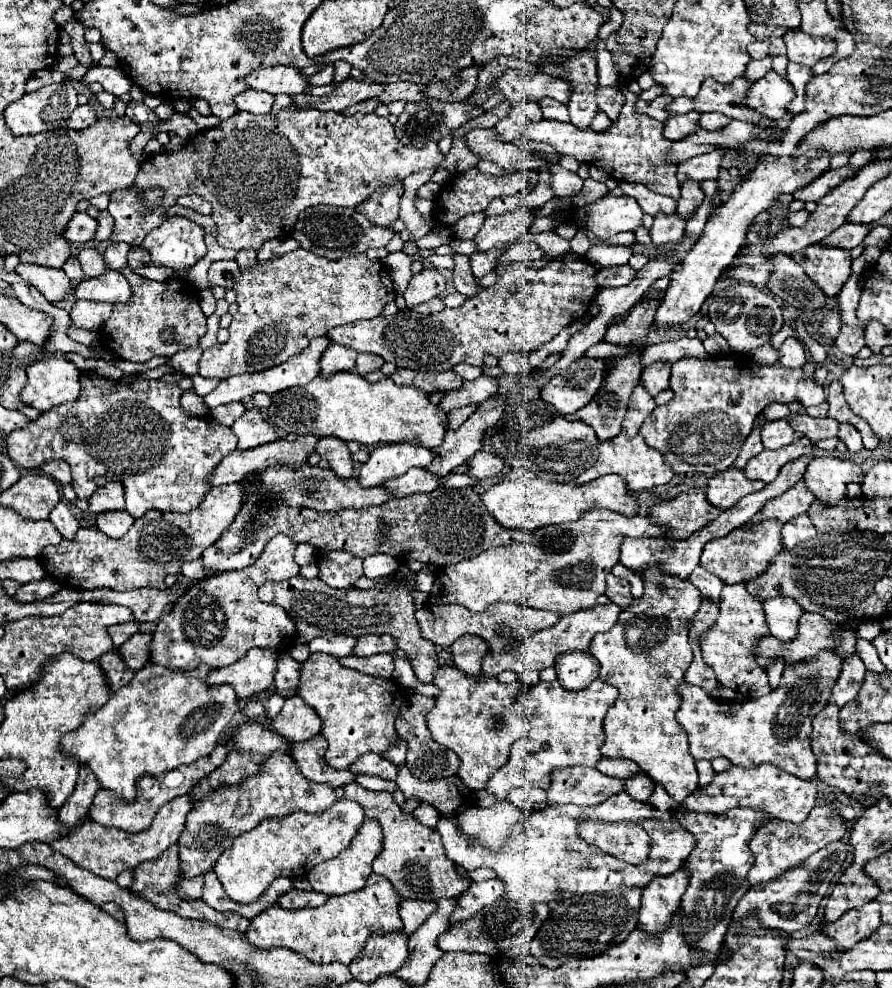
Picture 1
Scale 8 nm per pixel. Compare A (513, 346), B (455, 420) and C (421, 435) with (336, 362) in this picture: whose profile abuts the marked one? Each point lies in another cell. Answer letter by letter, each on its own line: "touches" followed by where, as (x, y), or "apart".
A: touches (346, 346)
B: apart
C: touches (334, 372)

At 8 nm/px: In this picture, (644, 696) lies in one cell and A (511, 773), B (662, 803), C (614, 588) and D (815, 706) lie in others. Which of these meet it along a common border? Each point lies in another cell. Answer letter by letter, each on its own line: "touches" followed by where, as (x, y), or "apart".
A: touches (607, 711)
B: touches (665, 791)
C: touches (629, 604)
D: touches (681, 724)

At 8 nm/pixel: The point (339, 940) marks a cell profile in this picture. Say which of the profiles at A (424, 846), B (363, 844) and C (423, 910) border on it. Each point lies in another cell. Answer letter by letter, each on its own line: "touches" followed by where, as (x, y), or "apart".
A: touches (389, 882)
B: touches (353, 891)
C: touches (399, 914)

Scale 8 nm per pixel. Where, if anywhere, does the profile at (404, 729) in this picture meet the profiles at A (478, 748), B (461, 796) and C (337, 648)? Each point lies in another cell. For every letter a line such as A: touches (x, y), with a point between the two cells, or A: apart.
A: touches (439, 742)
B: touches (426, 781)
C: apart

